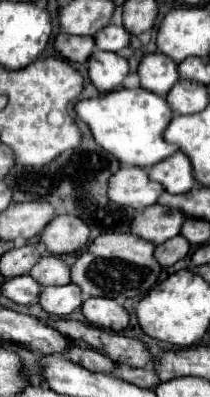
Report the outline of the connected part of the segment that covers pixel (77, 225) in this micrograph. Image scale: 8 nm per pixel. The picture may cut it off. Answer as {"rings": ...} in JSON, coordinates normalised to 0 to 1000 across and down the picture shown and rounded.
{"rings":[[[271,542],[195,582],[195,607],[214,627],[252,642],[348,637],[405,622],[424,602],[424,572],[357,542]]]}

